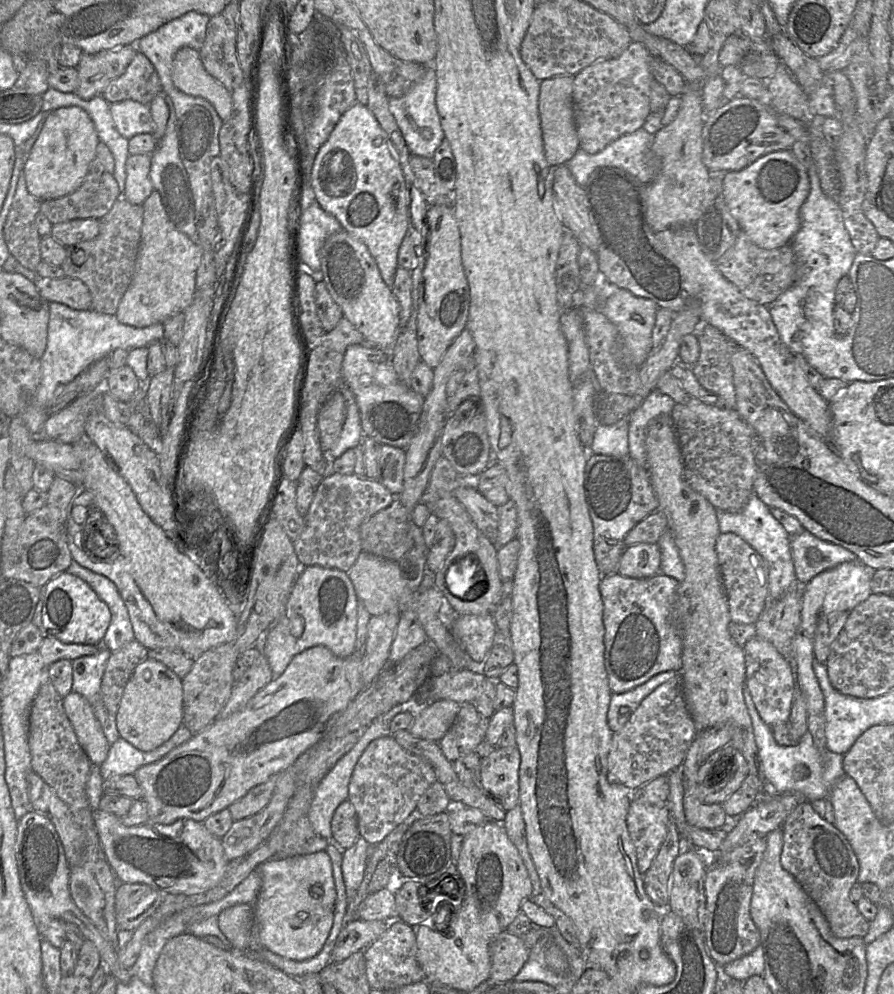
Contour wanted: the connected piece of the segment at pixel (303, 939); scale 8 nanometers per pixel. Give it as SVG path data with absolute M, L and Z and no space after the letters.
M324 850L281 860L268 860L256 870L262 879L253 903L260 945L290 960L303 961L316 956L332 928L337 899L329 854Z

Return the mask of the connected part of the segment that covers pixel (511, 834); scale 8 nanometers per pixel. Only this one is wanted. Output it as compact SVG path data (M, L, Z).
M520 805L509 811L506 811L503 826L507 832L508 837L517 848L526 866L526 869L532 882L533 894L543 894L540 877L528 848L526 826Z

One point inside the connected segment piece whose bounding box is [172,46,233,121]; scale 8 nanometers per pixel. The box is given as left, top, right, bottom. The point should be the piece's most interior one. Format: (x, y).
(189, 75)

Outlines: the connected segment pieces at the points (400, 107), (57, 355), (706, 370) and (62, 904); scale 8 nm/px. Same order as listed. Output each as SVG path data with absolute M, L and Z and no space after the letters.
M433 65L427 66L423 76L401 96L389 99L389 109L394 116L412 155L433 158L445 138L437 105L437 75Z
M49 302L47 343L40 358L41 381L32 404L20 416L30 433L35 436L41 431L44 422L50 417L46 405L57 391L71 383L91 364L107 357L117 348L129 350L126 360L140 381L151 379L148 370L148 345L154 341L164 341L164 325L156 323L147 327L133 327L120 323L115 315L102 314L90 310L75 310L58 302Z
M702 323L695 332L699 343L699 358L692 366L699 383L723 399L724 407L734 409L735 388L731 359L737 344L719 329Z
M35 810L27 812L17 822L16 859L21 889L30 907L40 935L42 936L42 932L53 919L60 919L64 922L75 924L80 929L84 938L91 941L98 950L104 968L111 971L115 976L117 949L102 937L99 930L74 903L69 890L70 866L66 860L63 845L53 823L46 816Z

